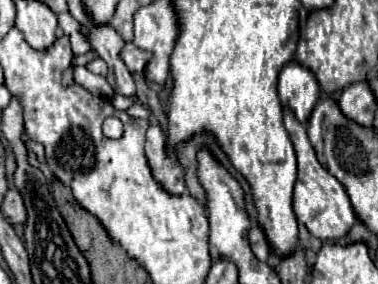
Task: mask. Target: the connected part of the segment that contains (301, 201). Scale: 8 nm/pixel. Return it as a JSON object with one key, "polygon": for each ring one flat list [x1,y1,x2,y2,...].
{"polygon":[[283,108,283,116,285,116,285,130,289,132,289,138,293,142,293,148,297,154,297,166,299,166,295,192,293,192,295,216,299,222,303,222,307,226,307,230,315,238,319,238,323,242,341,240,349,234,351,226,355,224,355,214,353,214,353,208,351,208,349,198,345,194,345,188,319,164,319,160,315,158,315,150,309,144,307,130,303,124,299,124,295,120,293,112,289,108]]}

